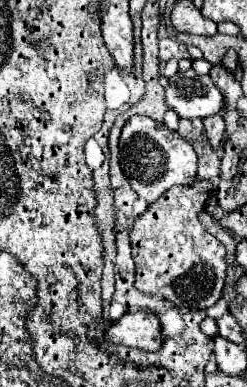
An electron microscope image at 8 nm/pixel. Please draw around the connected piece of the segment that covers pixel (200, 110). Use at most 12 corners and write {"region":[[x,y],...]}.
{"region":[[211,76],[169,78],[165,100],[181,118],[225,110]]}

